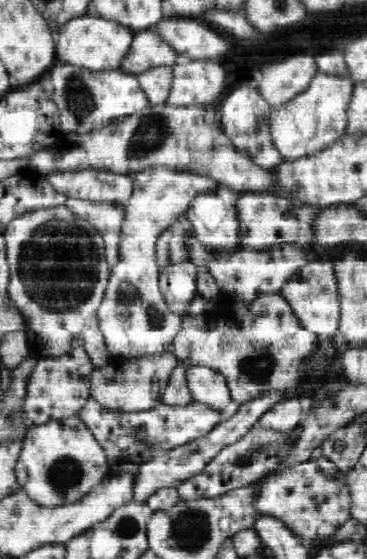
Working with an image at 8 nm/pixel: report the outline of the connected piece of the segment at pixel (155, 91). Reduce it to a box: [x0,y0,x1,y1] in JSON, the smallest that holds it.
[136,65,174,104]

